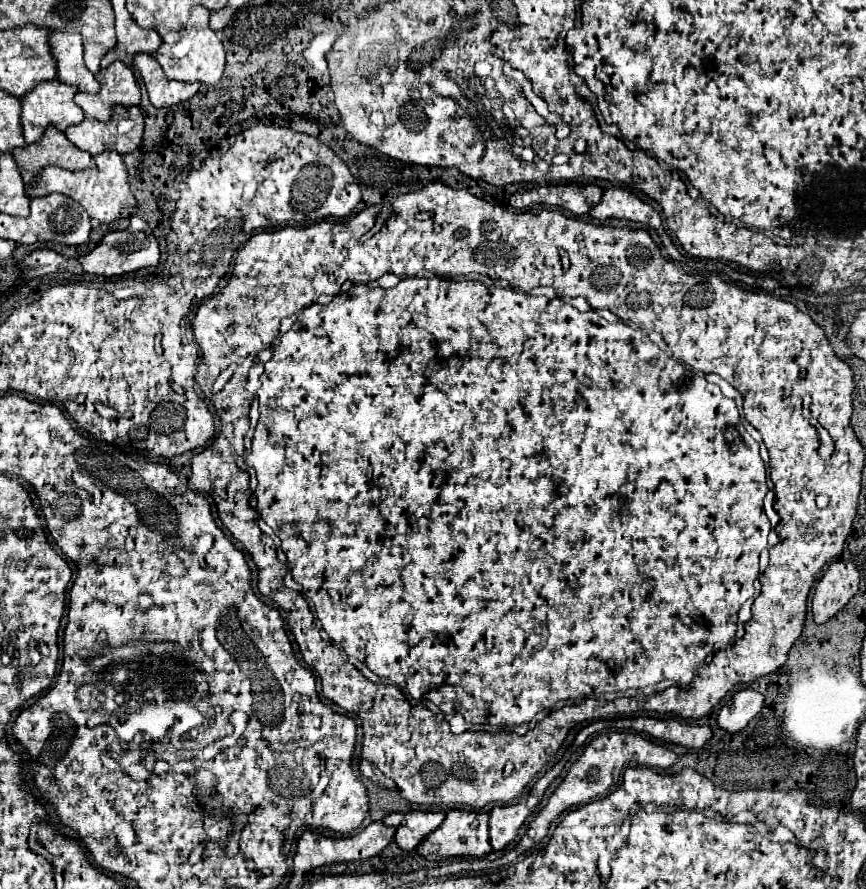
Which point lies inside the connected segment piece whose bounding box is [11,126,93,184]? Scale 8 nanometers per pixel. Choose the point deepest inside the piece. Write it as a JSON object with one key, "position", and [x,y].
{"position":[54,149]}

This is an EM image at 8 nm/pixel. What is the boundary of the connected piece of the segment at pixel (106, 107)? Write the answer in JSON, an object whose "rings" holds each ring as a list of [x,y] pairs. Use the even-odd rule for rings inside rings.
{"rings":[[[113,62],[109,68],[99,70],[97,80],[101,82],[101,92],[97,94],[75,94],[75,104],[83,108],[87,118],[101,122],[111,120],[115,106],[139,106],[141,90],[133,70],[123,62]]]}

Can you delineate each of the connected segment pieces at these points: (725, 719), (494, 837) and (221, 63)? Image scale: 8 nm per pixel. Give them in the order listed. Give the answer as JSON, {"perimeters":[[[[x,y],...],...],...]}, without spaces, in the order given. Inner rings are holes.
{"perimeters":[[[[741,690],[733,696],[731,706],[723,706],[717,714],[717,724],[729,732],[737,734],[741,732],[751,718],[757,716],[757,712],[763,708],[763,696],[755,690]]],[[[519,802],[511,806],[495,806],[489,816],[489,834],[491,834],[491,846],[495,850],[507,848],[519,834],[519,828],[527,820],[531,810]]],[[[195,6],[189,16],[189,24],[181,32],[167,30],[165,26],[157,28],[163,38],[161,48],[155,52],[155,60],[165,70],[171,80],[181,82],[201,82],[201,84],[217,84],[223,76],[225,68],[225,50],[219,36],[209,28],[211,12],[203,6]]]]}

